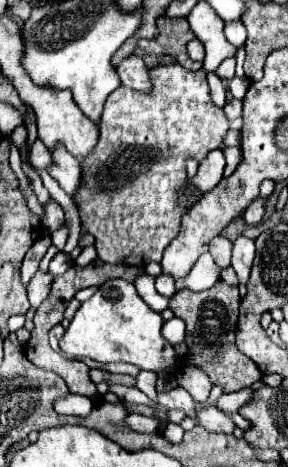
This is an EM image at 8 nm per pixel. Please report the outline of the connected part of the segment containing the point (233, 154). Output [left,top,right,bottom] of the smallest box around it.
[225,146,241,176]

